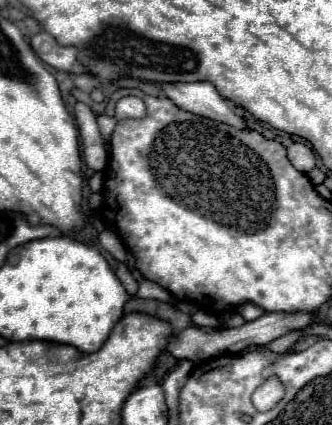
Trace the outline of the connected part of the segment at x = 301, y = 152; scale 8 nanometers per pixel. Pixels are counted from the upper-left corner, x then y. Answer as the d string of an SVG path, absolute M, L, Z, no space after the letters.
M294 142L290 148L288 148L288 160L292 162L292 166L300 172L310 172L314 166L316 166L316 158L314 158L314 152L302 144L302 142Z

